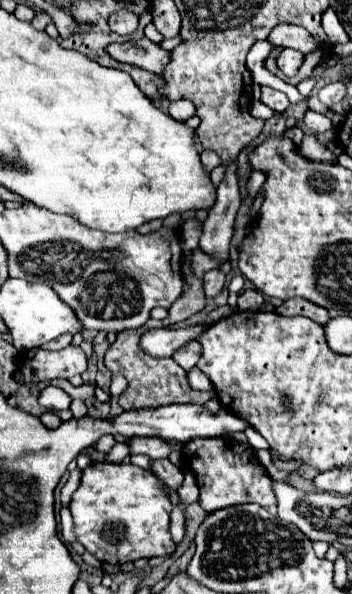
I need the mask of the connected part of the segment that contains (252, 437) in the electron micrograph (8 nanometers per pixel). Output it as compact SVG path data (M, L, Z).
M248 429L248 431L244 431L246 433L246 437L248 437L248 443L254 447L254 449L270 449L270 445L266 443L266 439L256 431L256 429Z

